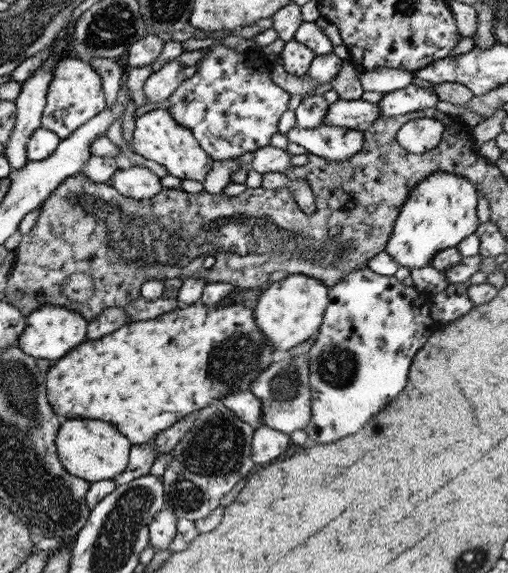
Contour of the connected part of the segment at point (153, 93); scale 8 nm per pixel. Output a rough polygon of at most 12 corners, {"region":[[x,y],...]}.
{"region":[[174,59],[142,81],[147,103],[171,97],[185,81]]}

